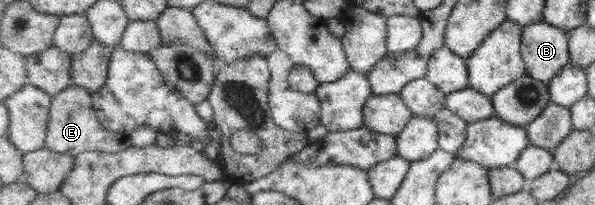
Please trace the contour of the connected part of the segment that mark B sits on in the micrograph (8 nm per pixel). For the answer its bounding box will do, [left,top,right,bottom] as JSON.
[522,20,571,83]

